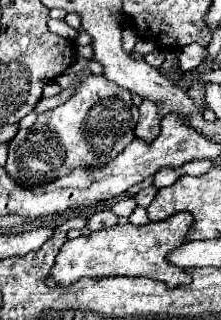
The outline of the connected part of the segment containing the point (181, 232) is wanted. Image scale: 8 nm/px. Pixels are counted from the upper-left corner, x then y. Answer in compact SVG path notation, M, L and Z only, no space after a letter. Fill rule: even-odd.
M179 212L171 216L169 220L161 222L149 222L145 226L111 226L97 232L91 232L89 236L79 236L75 240L69 240L61 246L55 266L49 274L49 284L71 284L79 278L107 278L107 276L147 276L165 282L169 288L185 286L189 284L187 270L179 266L171 266L167 256L187 242L193 216L189 212Z

